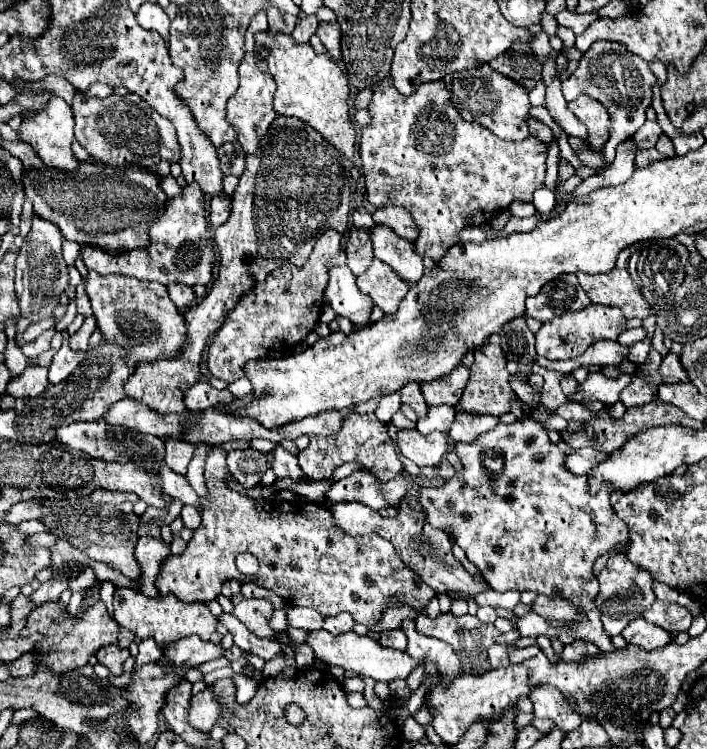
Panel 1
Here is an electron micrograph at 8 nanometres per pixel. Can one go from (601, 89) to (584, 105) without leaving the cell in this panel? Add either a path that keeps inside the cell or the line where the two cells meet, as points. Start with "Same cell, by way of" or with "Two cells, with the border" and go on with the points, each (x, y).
Two cells, with the border (568, 103), (576, 100), (579, 96), (587, 95), (598, 100), (607, 109), (610, 118), (609, 137), (601, 152)

